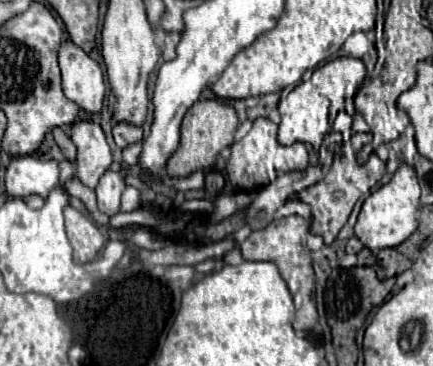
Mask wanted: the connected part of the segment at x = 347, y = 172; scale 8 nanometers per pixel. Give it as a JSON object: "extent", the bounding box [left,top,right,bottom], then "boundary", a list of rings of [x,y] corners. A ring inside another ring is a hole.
{"extent":[293,141,385,245],"boundary":[[[347,141],[347,145],[343,145],[343,151],[339,151],[335,155],[335,161],[333,161],[329,173],[325,175],[325,179],[321,179],[319,183],[293,195],[293,199],[299,199],[311,207],[311,213],[313,213],[311,233],[321,235],[325,239],[325,245],[331,245],[335,241],[337,233],[341,231],[341,227],[347,223],[347,219],[353,211],[353,205],[365,193],[363,187],[373,187],[383,177],[383,173],[385,173],[385,163],[375,153],[369,157],[369,161],[365,165],[359,165],[355,159],[353,147]]]}

